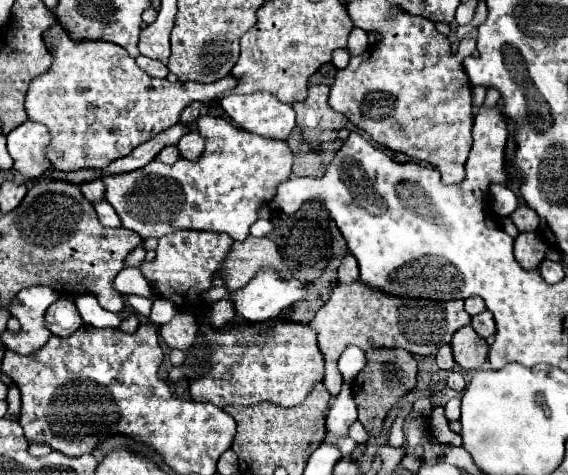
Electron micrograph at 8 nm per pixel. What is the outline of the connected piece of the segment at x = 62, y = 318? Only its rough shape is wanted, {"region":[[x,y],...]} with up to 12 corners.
{"region":[[60,298],[46,310],[46,328],[66,338],[82,326],[74,302]]}

